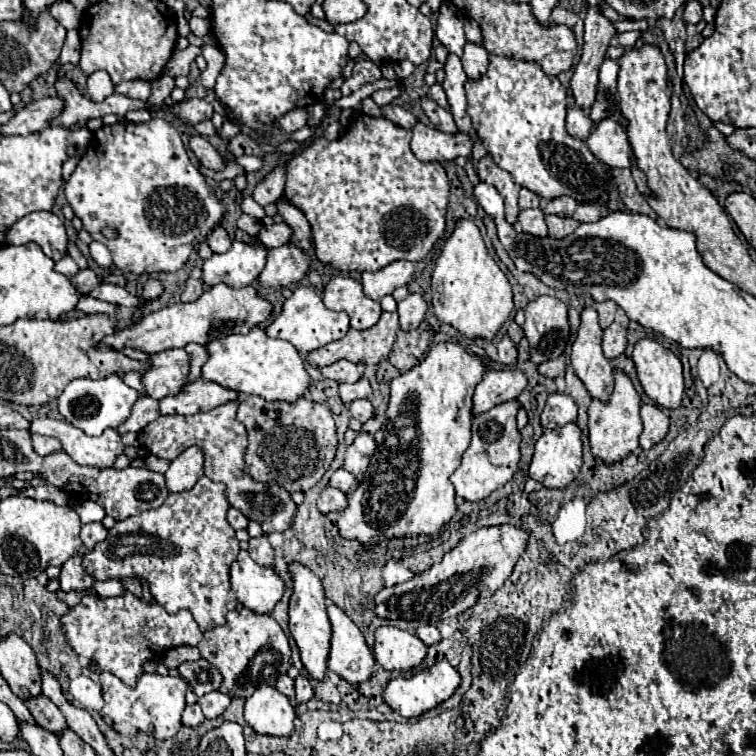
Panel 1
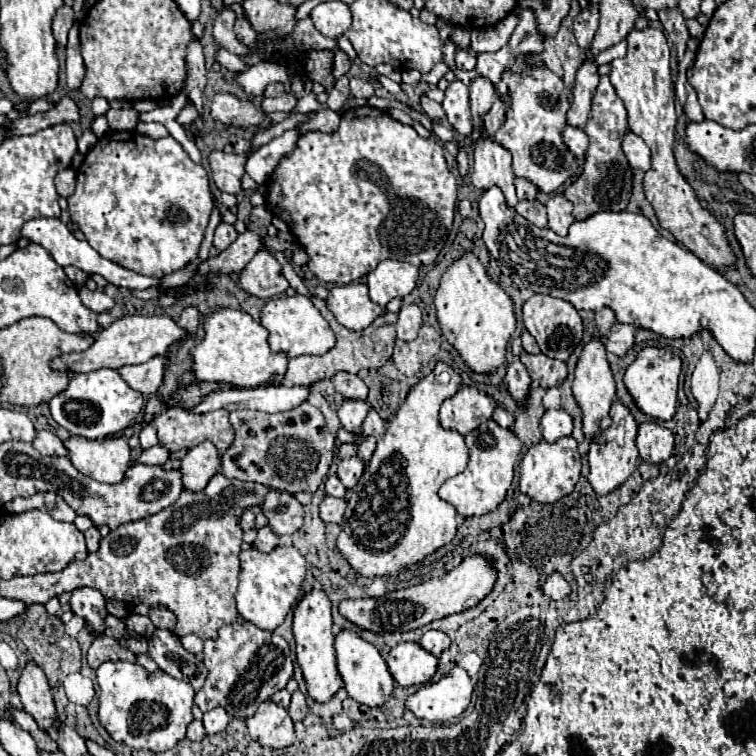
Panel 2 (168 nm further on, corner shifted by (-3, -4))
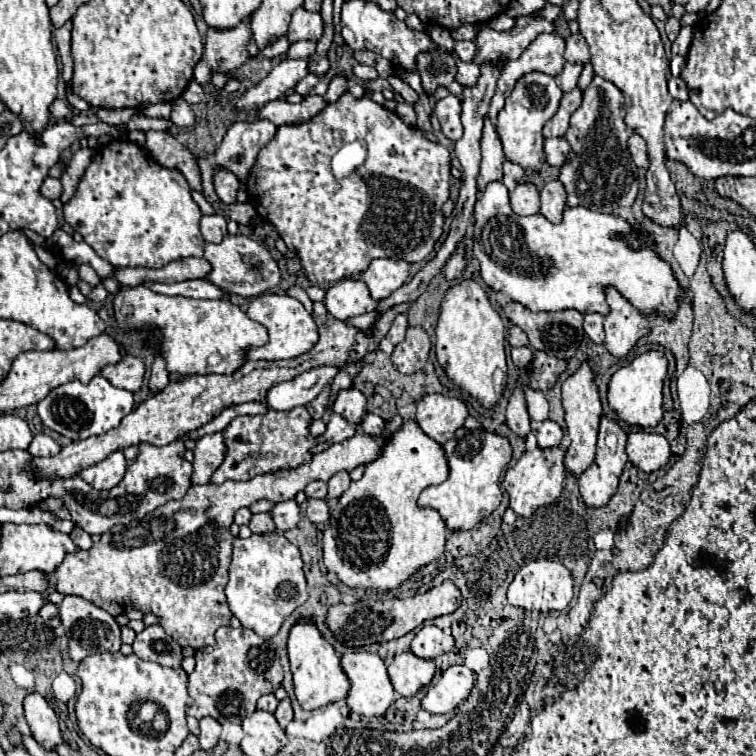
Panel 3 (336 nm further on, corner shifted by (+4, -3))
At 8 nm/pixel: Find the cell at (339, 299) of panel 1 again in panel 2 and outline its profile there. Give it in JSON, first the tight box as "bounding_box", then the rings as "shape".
{"bounding_box":[327,283,383,331],"shape":[[[365,283],[335,285],[329,291],[327,307],[343,327],[353,331],[365,329],[379,315],[383,315],[383,307],[369,299]]]}

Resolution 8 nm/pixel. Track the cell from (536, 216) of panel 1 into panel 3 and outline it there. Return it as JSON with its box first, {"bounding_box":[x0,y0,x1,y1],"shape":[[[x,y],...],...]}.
{"bounding_box":[510,182,540,216],"shape":[[[522,182],[510,194],[510,206],[518,216],[532,216],[540,212],[540,194],[534,184]]]}

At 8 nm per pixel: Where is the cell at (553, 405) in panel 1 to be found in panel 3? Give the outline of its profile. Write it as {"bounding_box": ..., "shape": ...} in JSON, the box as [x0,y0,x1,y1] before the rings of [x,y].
{"bounding_box":[532,420,562,448],"shape":[[[554,420],[532,422],[532,432],[534,432],[534,436],[536,436],[540,448],[560,446],[560,440],[562,440],[562,428],[560,428]]]}

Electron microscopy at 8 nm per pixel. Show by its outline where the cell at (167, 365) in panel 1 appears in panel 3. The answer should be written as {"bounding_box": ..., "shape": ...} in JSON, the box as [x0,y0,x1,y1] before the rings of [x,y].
{"bounding_box":[102,356,146,392],"shape":[[[124,356],[122,362],[102,368],[102,376],[108,378],[116,388],[124,388],[130,392],[138,392],[144,382],[146,366],[136,356]]]}

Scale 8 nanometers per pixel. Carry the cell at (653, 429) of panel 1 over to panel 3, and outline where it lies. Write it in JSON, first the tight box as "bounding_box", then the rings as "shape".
{"bounding_box":[626,430,670,474],"shape":[[[638,430],[628,434],[626,452],[628,452],[628,460],[634,466],[638,466],[638,470],[644,470],[650,474],[668,462],[670,444],[662,434]]]}

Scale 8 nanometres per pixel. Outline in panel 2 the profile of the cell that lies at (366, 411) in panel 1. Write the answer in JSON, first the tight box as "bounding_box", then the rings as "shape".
{"bounding_box":[363,409,385,437],"shape":[[[375,409],[369,411],[365,423],[363,423],[363,435],[375,435],[381,437],[385,431],[385,421],[379,417],[379,413]]]}

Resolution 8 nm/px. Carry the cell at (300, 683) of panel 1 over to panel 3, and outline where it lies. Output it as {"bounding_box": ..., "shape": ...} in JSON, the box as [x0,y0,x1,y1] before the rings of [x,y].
{"bounding_box":[274,698,294,728],"shape":[[[284,698],[284,700],[278,704],[278,708],[276,708],[274,716],[276,716],[276,720],[278,720],[278,724],[280,724],[282,728],[286,728],[286,726],[292,722],[294,712],[292,712],[292,704],[290,704],[290,700],[288,700],[288,698]]]}

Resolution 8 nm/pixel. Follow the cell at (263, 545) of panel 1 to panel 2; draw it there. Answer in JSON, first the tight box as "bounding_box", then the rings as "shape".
{"bounding_box":[253,525,279,551],"shape":[[[265,525],[265,527],[261,527],[259,529],[259,535],[257,535],[257,539],[255,539],[255,543],[253,543],[259,551],[273,551],[277,545],[279,545],[279,537],[271,531],[271,527],[269,525]]]}

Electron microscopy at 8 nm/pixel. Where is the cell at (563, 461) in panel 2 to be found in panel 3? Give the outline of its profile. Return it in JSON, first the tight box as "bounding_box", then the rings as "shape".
{"bounding_box":[502,446,566,516],"shape":[[[560,446],[554,448],[534,448],[532,452],[524,452],[520,460],[506,470],[506,476],[502,478],[502,486],[506,488],[510,496],[510,508],[518,516],[532,514],[538,506],[552,504],[564,490],[566,480],[566,468],[564,468],[564,450]]]}

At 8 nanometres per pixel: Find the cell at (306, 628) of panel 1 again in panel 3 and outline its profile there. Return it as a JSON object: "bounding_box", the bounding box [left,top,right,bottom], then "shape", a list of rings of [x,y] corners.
{"bounding_box":[288,618,350,710],"shape":[[[306,618],[292,626],[288,636],[288,656],[290,656],[292,674],[294,674],[296,700],[304,710],[314,710],[346,696],[350,682],[346,674],[342,674],[342,668],[338,666],[338,654],[328,644],[328,640],[318,630],[318,626],[312,622],[312,618]]]}

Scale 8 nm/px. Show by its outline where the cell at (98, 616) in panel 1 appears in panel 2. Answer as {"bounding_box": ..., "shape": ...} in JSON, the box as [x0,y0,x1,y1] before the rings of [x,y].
{"bounding_box":[181,635,203,653],"shape":[[[187,635],[187,637],[183,637],[181,639],[181,643],[183,643],[183,647],[189,651],[189,653],[201,653],[203,651],[203,641],[197,637],[197,635]]]}

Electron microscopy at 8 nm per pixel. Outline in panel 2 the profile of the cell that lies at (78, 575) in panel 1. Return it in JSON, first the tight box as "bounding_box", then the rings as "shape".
{"bounding_box":[71,587,105,635],"shape":[[[81,587],[71,593],[71,611],[85,619],[87,627],[93,631],[93,635],[103,635],[105,631],[105,597],[97,589]]]}

